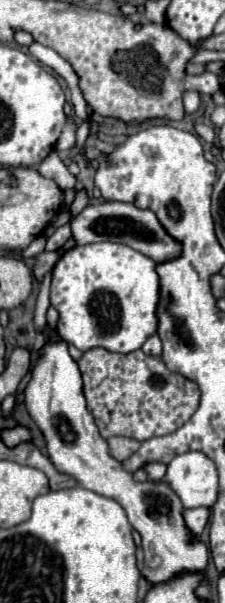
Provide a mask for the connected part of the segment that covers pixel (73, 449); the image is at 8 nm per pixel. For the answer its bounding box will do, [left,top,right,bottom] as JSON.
[26,342,208,584]

